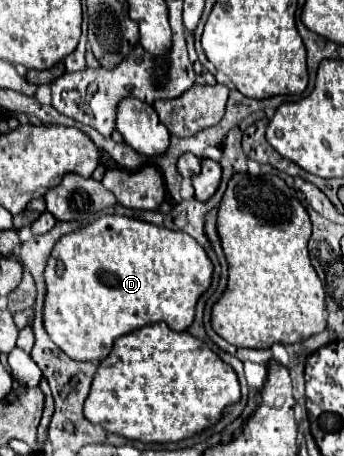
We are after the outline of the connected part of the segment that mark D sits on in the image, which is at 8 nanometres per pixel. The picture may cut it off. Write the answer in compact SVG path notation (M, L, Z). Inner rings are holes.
M103 215L101 219L97 219L95 223L69 233L65 237L61 237L61 241L57 241L57 245L53 247L53 253L49 257L47 269L45 269L45 285L47 285L47 295L45 295L45 307L43 307L43 323L45 329L51 337L51 341L63 351L67 353L71 359L75 361L91 361L91 363L99 363L103 361L111 349L117 337L127 335L139 327L145 325L153 325L153 323L161 323L165 321L169 325L169 329L173 331L187 331L195 319L195 305L199 301L199 297L209 289L211 285L211 277L213 277L213 263L207 257L205 249L187 233L183 231L173 231L173 229L165 229L165 227L157 227L153 223L145 223L139 219L131 219L131 217L121 217L121 215Z

